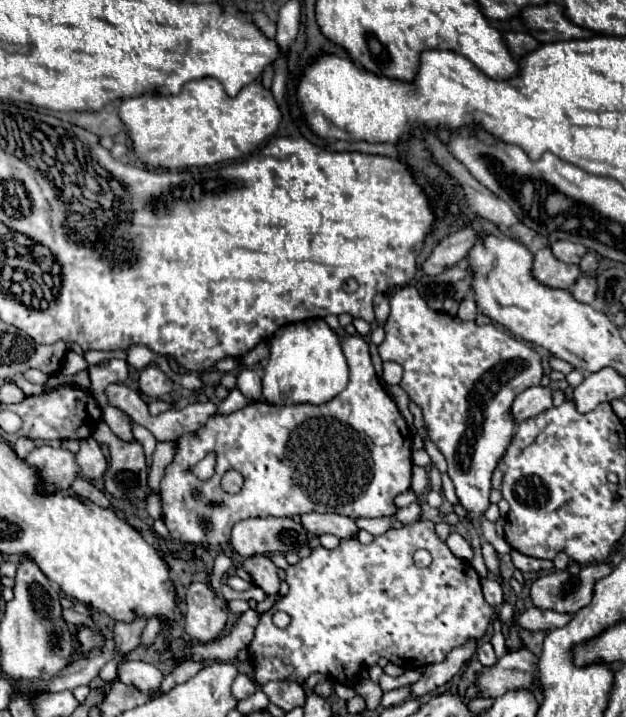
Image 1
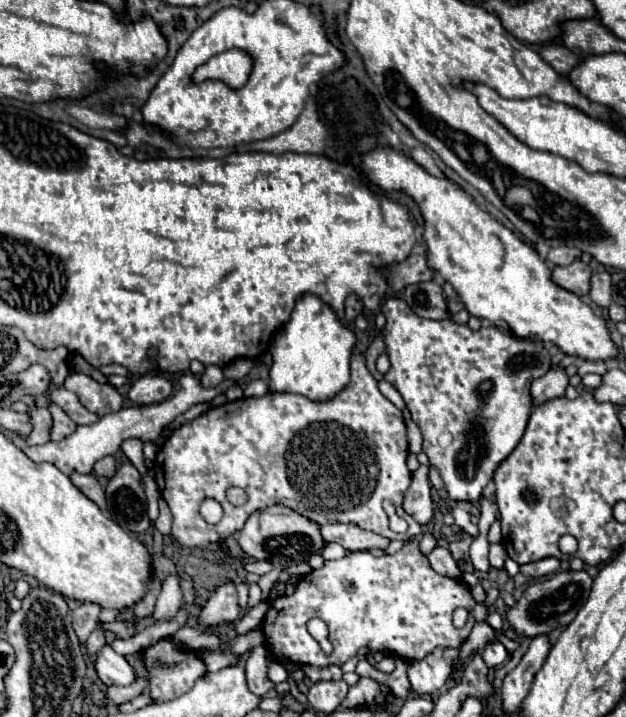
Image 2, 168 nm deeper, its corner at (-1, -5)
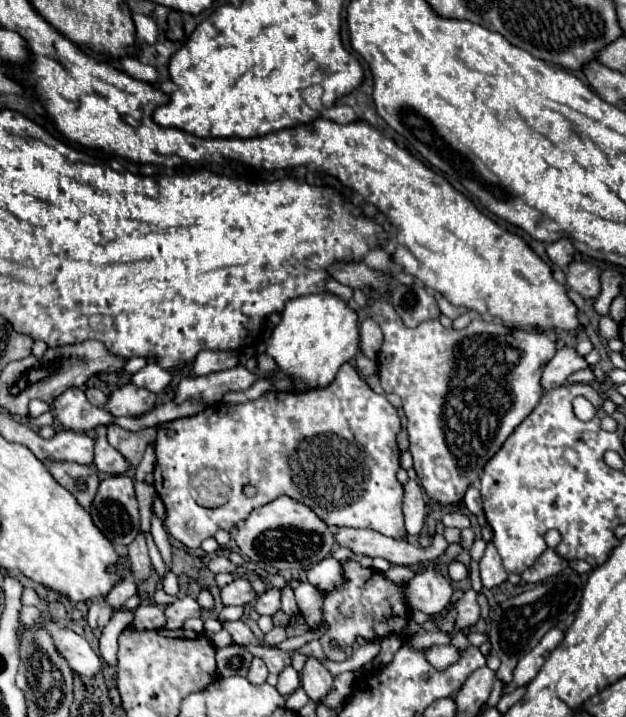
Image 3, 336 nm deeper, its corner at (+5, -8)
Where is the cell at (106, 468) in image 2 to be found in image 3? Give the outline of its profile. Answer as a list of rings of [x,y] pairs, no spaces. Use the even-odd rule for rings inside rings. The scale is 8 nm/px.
[[[102,428],[102,432],[98,432],[100,436],[96,438],[96,446],[94,446],[94,464],[100,472],[106,474],[126,474],[132,464],[128,458],[124,458],[118,450],[114,450],[108,440],[106,440],[106,432]]]

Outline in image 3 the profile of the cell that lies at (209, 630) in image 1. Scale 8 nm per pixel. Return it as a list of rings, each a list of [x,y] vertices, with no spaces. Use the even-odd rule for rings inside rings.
[[[244,576],[236,578],[232,584],[228,584],[228,586],[222,588],[222,602],[224,604],[244,606],[244,604],[250,604],[254,600],[256,600],[256,592],[254,592],[250,580],[244,578]]]

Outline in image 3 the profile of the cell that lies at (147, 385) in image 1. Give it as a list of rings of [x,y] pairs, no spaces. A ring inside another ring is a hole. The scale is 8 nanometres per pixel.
[[[126,384],[126,386],[120,386],[114,392],[110,392],[104,410],[108,414],[112,414],[114,418],[120,418],[120,416],[138,418],[138,416],[150,412],[154,406],[156,406],[154,392],[150,392],[146,388],[138,388],[134,384]]]

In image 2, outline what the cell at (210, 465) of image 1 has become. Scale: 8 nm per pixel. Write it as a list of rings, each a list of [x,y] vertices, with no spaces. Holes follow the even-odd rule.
[[[205,499],[200,506],[201,516],[209,523],[217,523],[223,515],[221,505],[213,499]]]

